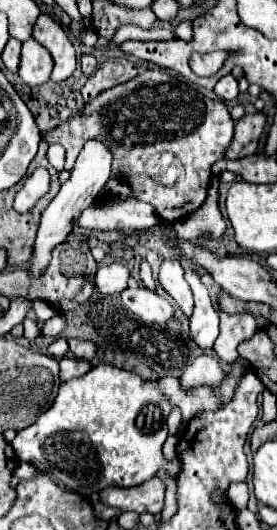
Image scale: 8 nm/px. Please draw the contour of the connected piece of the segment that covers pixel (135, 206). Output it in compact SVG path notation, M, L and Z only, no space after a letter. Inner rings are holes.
M126 199L126 201L98 201L90 205L86 211L82 211L80 219L76 221L76 227L84 229L150 229L160 223L160 217L156 215L154 207L138 201L138 199Z

